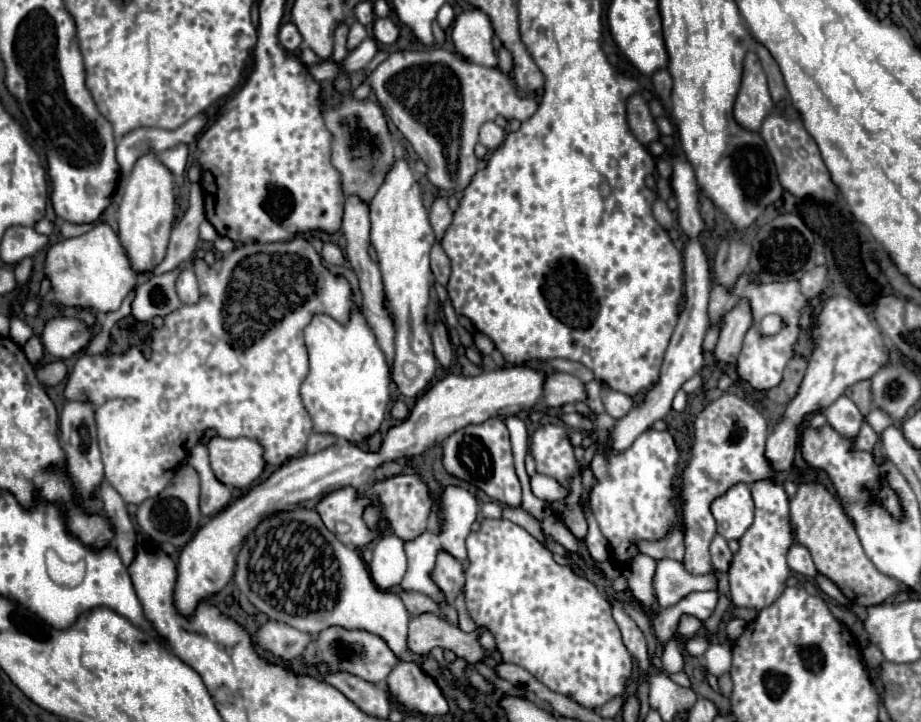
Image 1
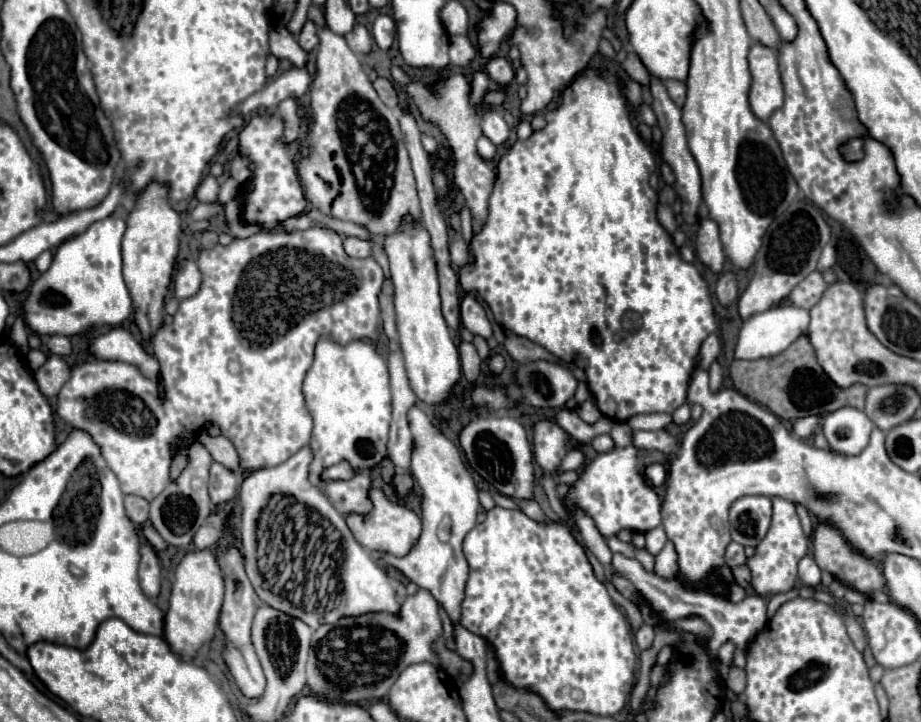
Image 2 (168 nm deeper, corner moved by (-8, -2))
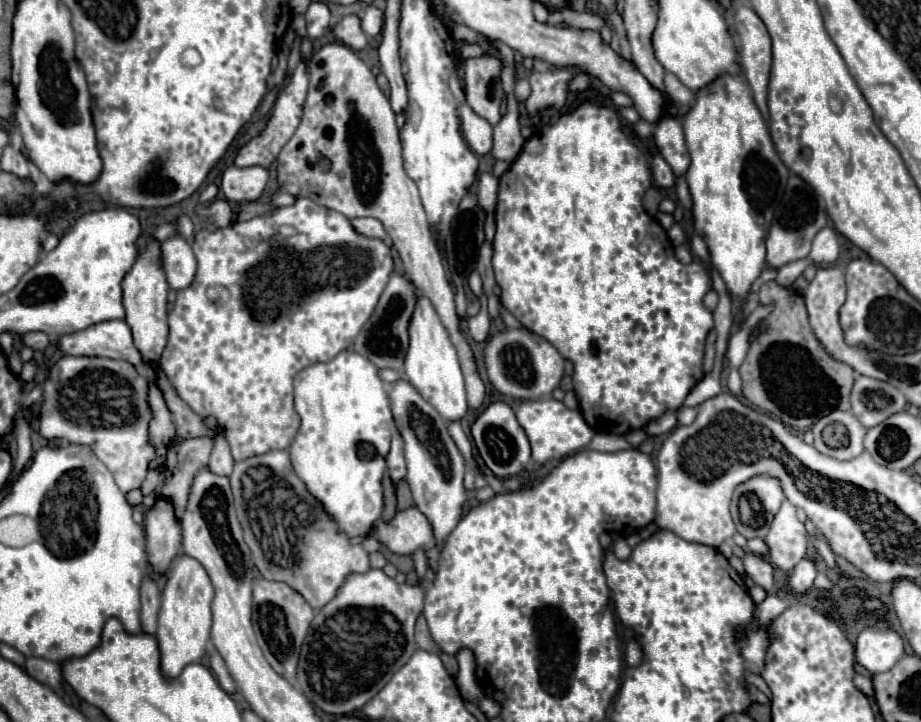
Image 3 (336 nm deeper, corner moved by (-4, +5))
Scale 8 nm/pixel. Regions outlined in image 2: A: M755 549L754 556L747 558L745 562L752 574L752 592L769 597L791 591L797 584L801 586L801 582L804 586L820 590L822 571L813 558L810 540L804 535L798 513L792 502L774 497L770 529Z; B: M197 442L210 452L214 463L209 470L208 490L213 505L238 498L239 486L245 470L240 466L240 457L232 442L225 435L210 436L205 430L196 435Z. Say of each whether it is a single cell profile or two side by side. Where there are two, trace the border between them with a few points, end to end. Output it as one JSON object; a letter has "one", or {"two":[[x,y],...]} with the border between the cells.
{"A":{"two":[[810,553],[797,564],[798,583]]},"B":{"two":[[214,462],[217,461],[242,475]]}}

